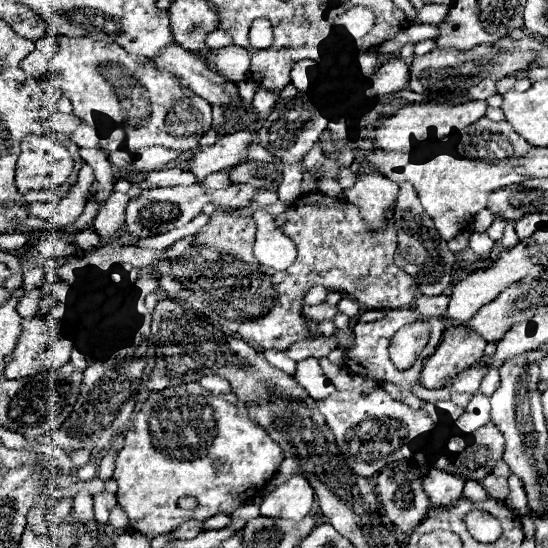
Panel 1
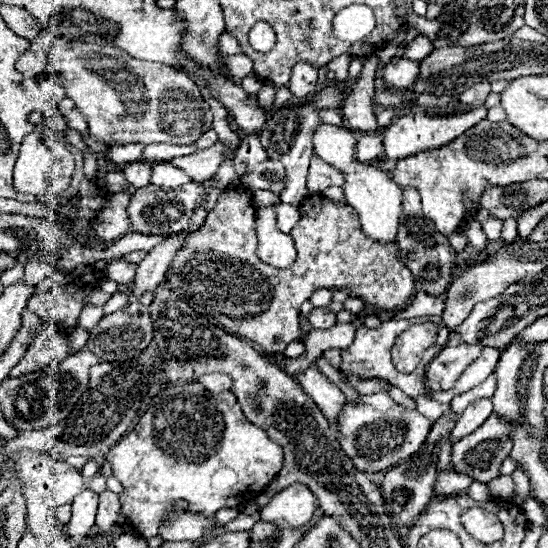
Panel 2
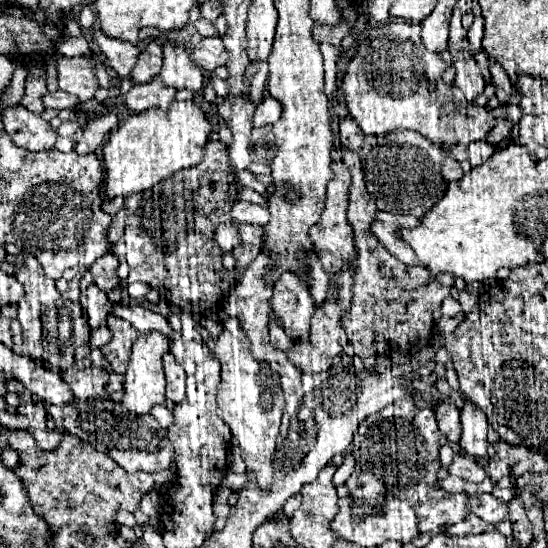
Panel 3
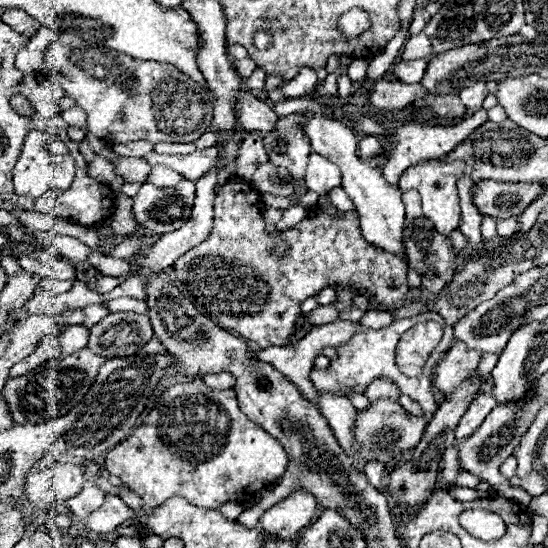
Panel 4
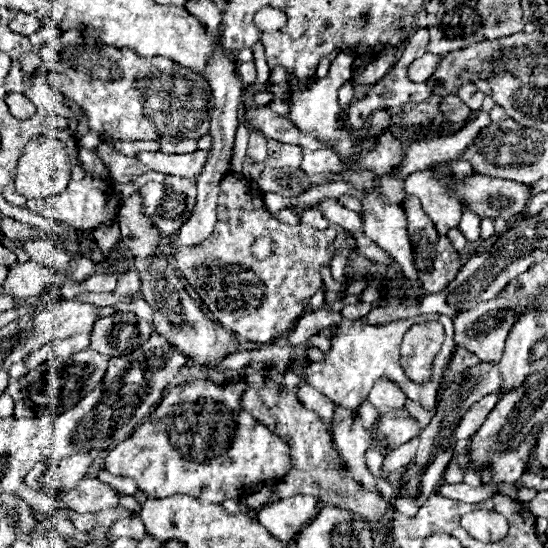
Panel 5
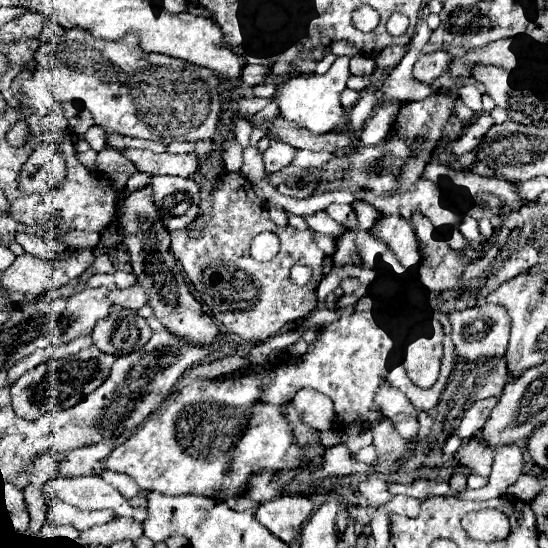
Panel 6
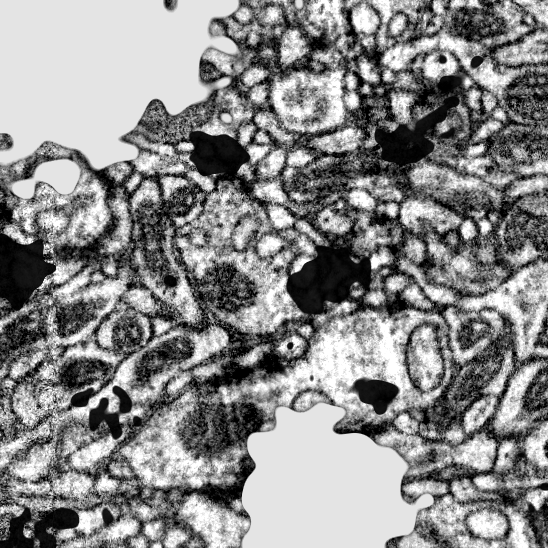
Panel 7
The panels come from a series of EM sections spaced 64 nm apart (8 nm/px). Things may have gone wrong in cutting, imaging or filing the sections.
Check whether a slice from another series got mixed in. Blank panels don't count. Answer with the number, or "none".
3

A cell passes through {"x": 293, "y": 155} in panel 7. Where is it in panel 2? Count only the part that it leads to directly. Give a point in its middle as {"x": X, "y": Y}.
{"x": 322, "y": 176}

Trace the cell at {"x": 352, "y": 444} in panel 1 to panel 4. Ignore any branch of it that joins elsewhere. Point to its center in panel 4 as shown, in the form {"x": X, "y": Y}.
{"x": 386, "y": 429}

